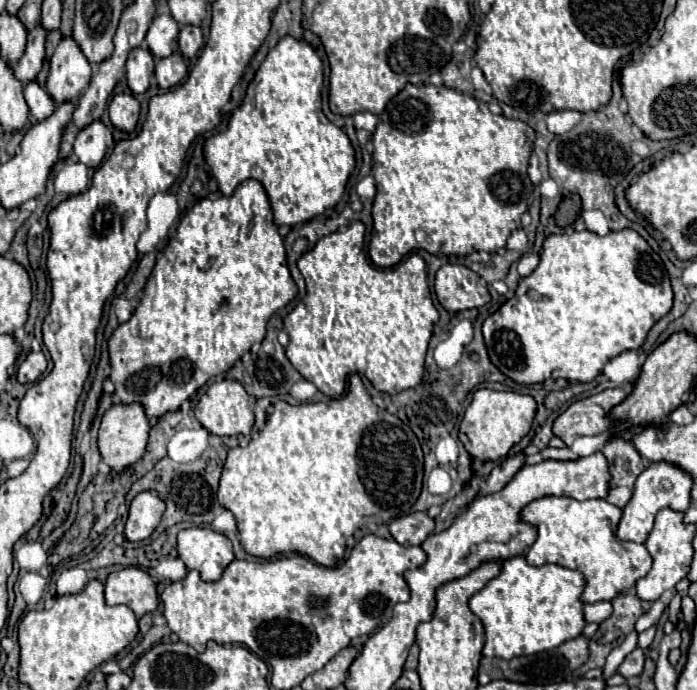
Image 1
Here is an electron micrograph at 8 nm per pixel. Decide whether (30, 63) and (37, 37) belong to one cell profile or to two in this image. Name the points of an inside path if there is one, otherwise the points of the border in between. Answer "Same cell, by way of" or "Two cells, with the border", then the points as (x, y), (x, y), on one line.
Same cell, by way of (34, 52)

